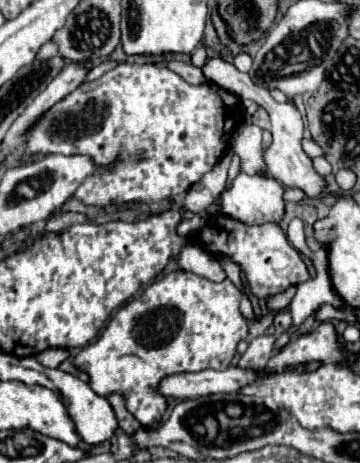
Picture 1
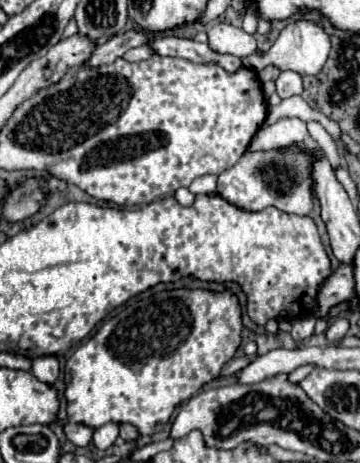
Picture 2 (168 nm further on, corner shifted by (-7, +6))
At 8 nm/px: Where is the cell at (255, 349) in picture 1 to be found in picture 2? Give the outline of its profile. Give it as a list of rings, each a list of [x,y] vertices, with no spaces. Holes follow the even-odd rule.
[[[255,354],[251,356],[243,355],[242,357],[234,357],[231,359],[231,361],[229,361],[229,363],[227,363],[227,365],[225,365],[225,367],[223,367],[220,373],[220,377],[227,378],[234,375],[237,373],[237,371],[240,371],[249,363],[251,363],[256,358],[256,356],[257,355]]]

